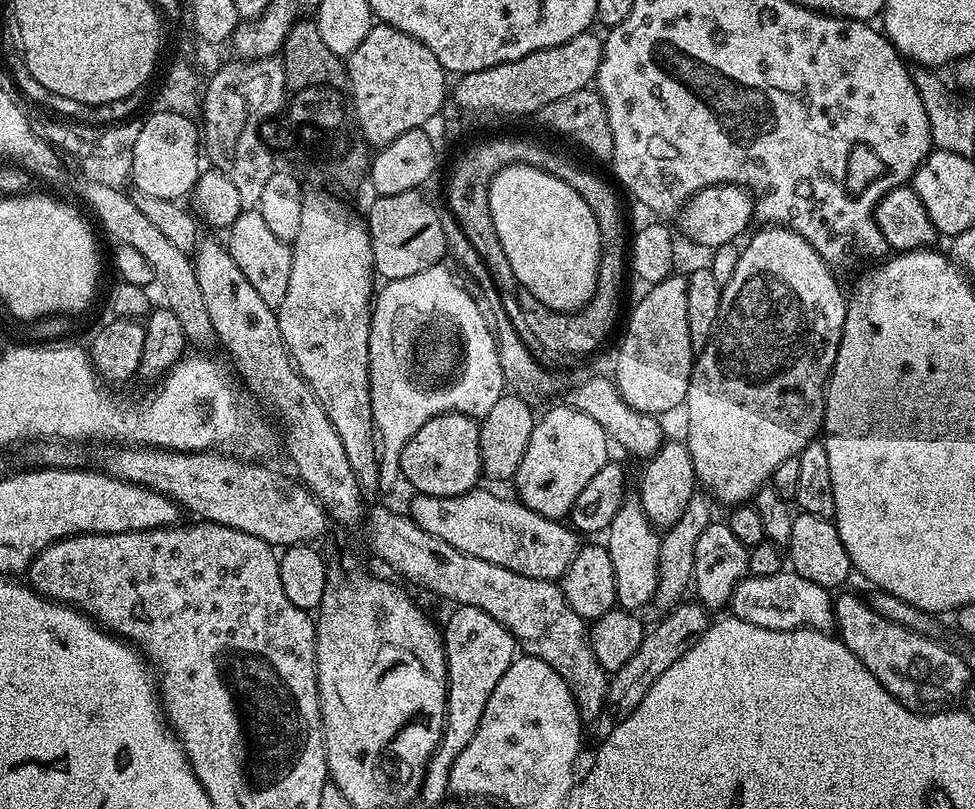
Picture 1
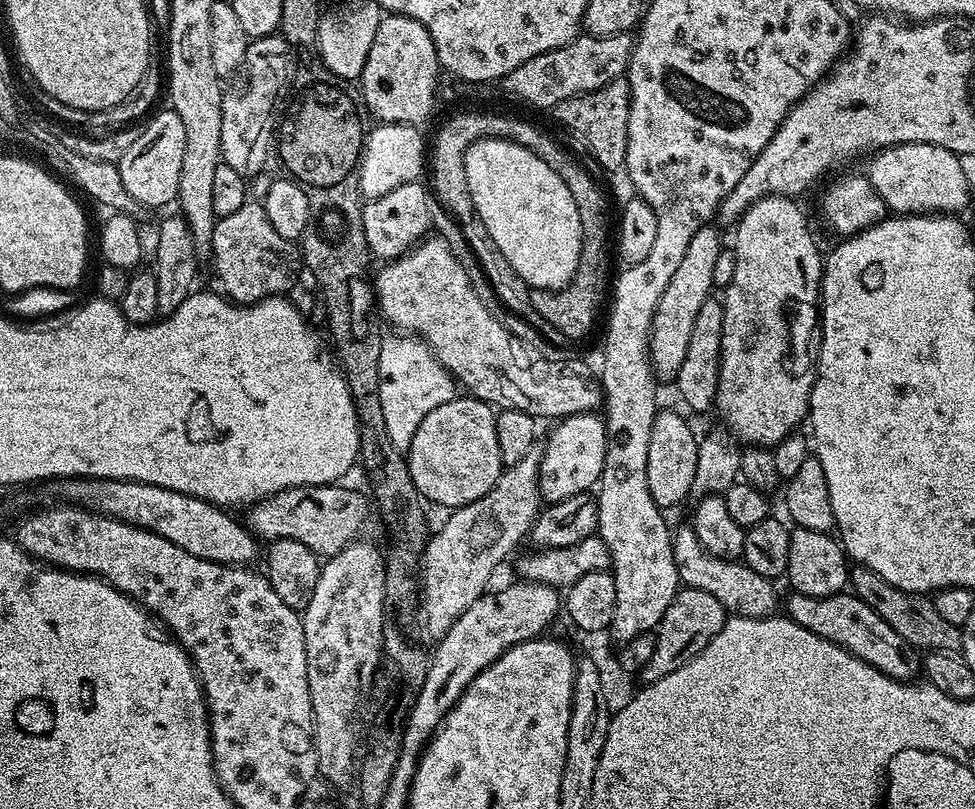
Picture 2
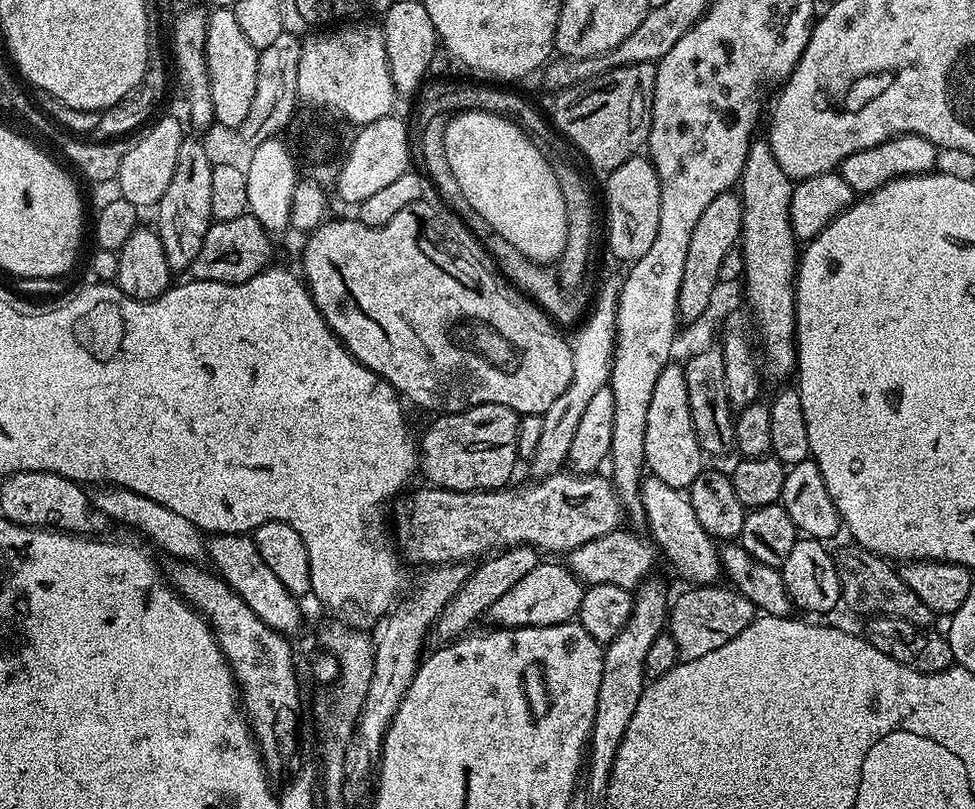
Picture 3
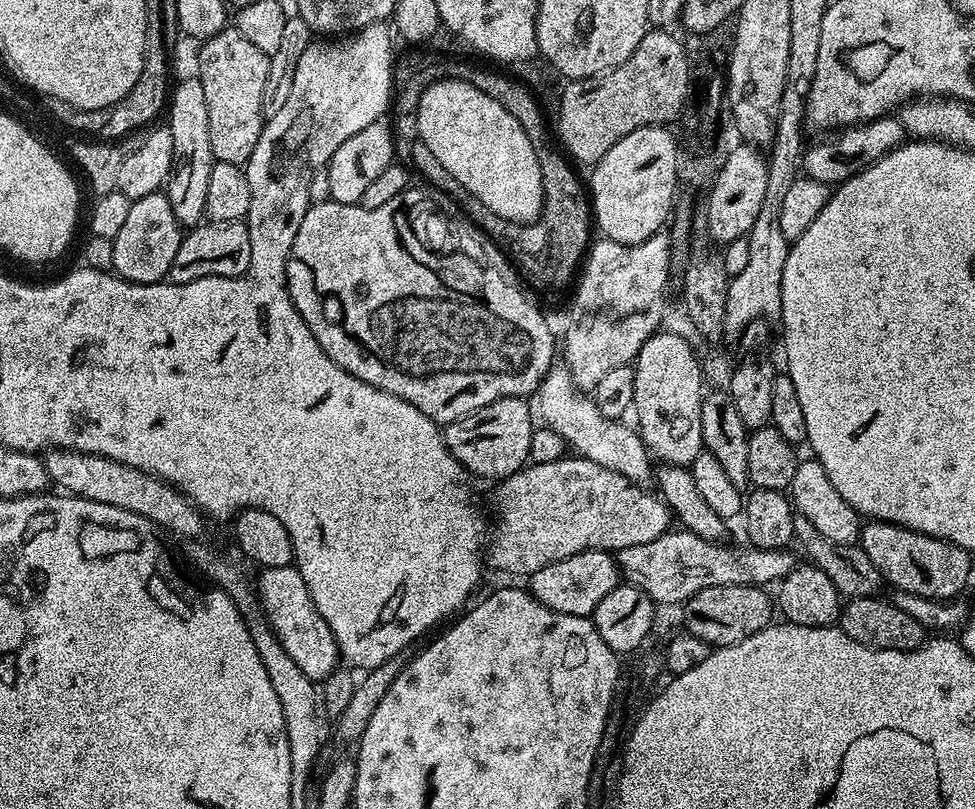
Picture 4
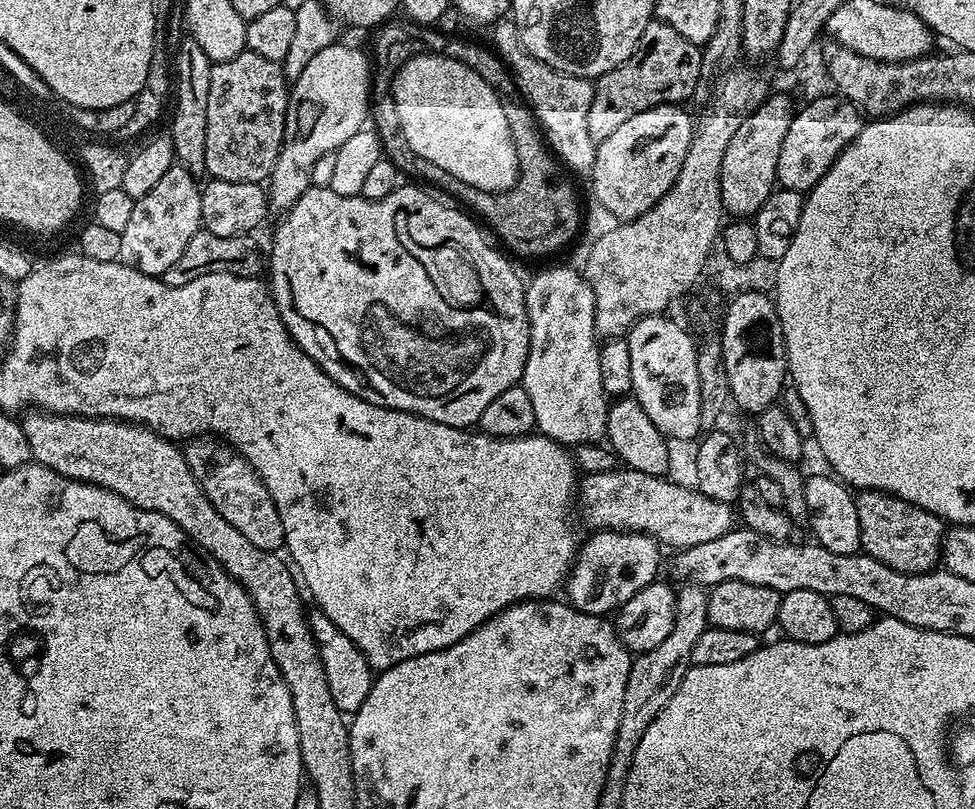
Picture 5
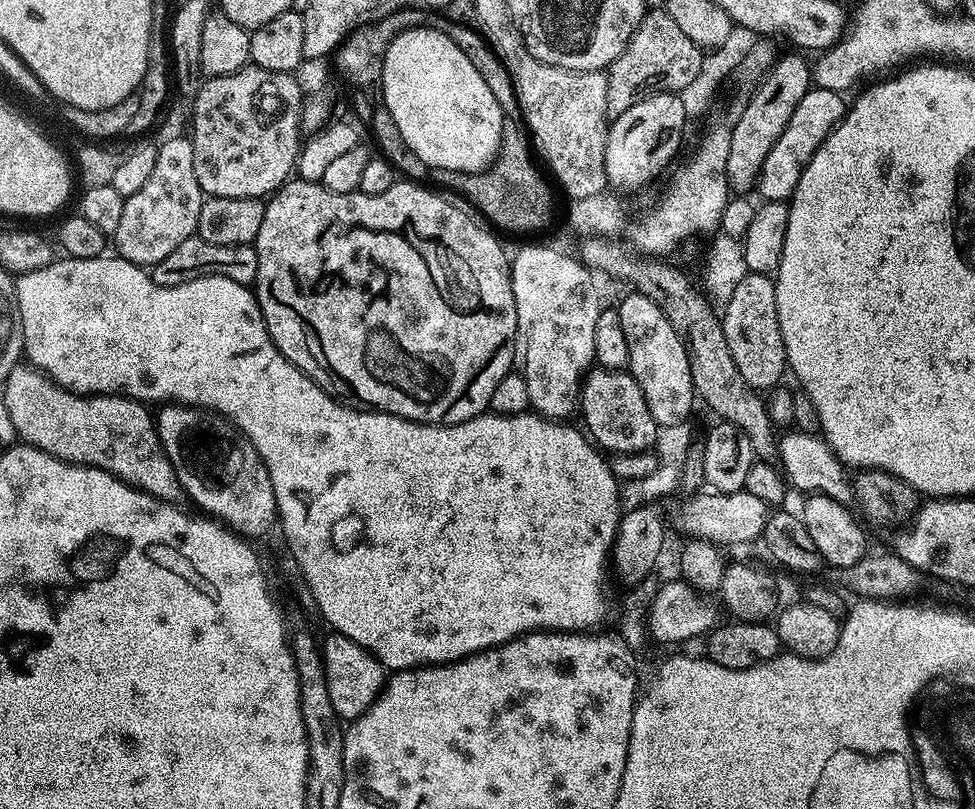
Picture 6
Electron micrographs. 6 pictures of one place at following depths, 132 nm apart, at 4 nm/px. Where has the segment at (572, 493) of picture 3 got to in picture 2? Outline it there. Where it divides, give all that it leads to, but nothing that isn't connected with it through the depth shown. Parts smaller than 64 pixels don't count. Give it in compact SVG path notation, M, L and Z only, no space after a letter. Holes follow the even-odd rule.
M339 483L298 486L268 496L247 509L247 527L264 542L294 538L318 557L338 554L363 533L360 531L368 520L368 506L370 510L367 495L359 496L352 488L340 487L344 486Z

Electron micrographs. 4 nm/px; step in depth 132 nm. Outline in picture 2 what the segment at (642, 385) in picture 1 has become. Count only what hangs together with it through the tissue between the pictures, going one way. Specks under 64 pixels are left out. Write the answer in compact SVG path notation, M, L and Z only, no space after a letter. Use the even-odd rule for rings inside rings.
M700 226L691 233L684 253L679 253L675 261L670 283L662 290L662 298L656 307L652 319L652 329L648 335L648 356L652 359L653 369L661 377L671 377L682 366L686 359L686 346L690 346L690 334L694 330L694 318L702 302L713 295L714 265L722 247L720 232L716 228Z

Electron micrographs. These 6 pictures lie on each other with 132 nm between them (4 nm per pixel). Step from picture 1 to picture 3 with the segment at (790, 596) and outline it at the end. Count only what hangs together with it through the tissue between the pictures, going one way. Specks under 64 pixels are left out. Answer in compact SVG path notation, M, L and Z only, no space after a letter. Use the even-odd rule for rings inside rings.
M648 474L640 481L639 500L644 511L643 523L648 524L649 530L652 531L651 539L662 551L663 557L665 554L675 570L688 580L687 583L696 586L715 583L722 574L719 549L717 543L698 523L698 514L694 514L694 506L687 491L666 486L666 482Z

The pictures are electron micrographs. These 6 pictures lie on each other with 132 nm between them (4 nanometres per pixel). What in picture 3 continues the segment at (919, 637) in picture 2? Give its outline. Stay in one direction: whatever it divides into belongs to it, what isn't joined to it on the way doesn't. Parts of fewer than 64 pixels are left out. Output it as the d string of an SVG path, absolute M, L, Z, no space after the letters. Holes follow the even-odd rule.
M855 542L847 543L834 552L843 607L857 612L861 618L889 616L912 623L919 629L931 629L934 613L918 594L914 594L914 590L910 590L910 586L906 586L906 582L902 582L899 571L885 557L861 548Z

